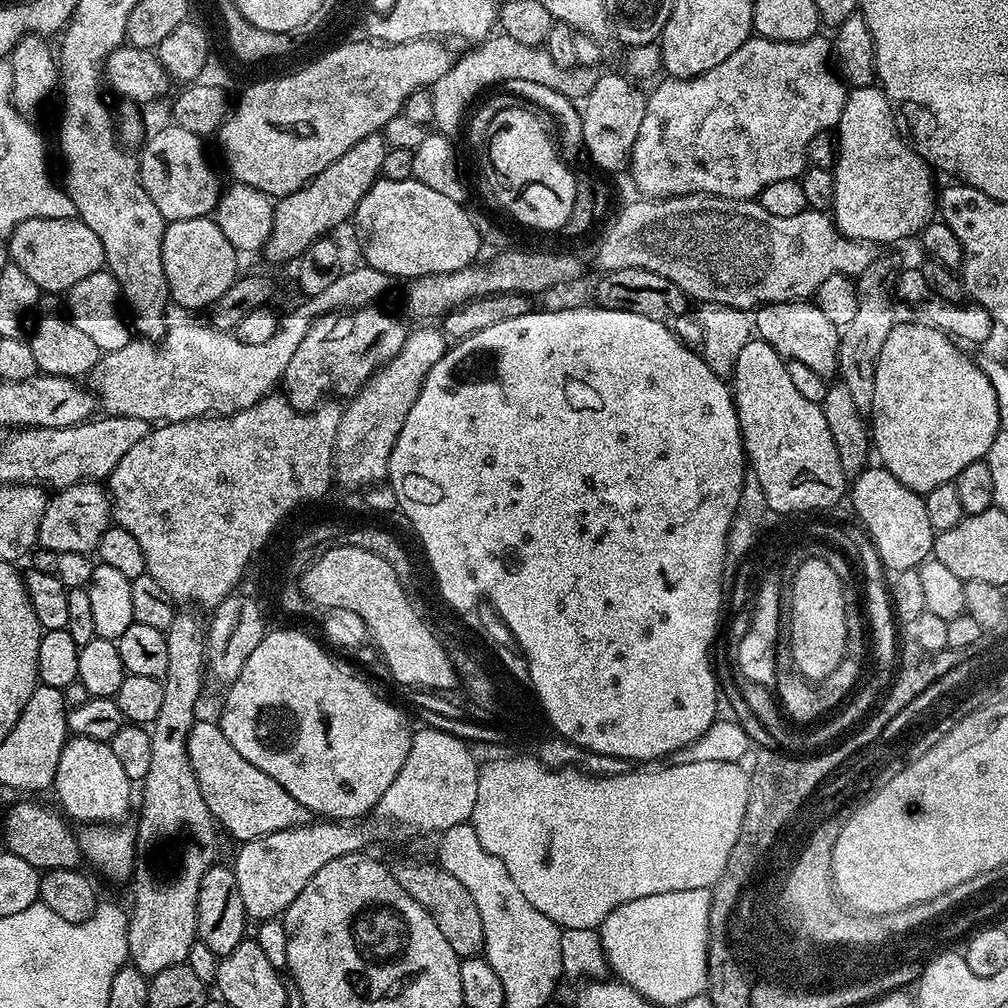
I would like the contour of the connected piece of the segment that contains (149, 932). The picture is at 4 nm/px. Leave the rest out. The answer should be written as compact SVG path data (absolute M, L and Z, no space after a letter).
M180 610L175 613L170 622L166 633L166 674L162 681L162 706L158 710L158 718L154 718L154 722L150 726L150 770L146 770L146 778L142 781L144 788L144 801L140 804L140 821L134 824L134 835L136 838L136 867L134 869L134 879L131 881L132 887L132 912L128 916L128 958L131 967L138 969L143 976L149 978L157 976L162 970L166 970L166 966L174 966L175 964L185 963L190 954L191 947L194 946L198 937L196 935L196 923L198 922L198 886L202 882L202 874L209 866L217 863L216 856L216 828L210 810L206 806L206 802L202 798L202 790L198 786L198 778L194 774L194 770L190 766L190 758L188 757L188 735L193 724L198 719L196 713L196 703L200 700L200 674L205 673L205 635L206 630L200 620L195 616L195 611Z

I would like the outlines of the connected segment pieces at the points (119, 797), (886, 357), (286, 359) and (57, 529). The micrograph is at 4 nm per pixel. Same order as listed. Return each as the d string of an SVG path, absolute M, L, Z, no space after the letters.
M72 736L64 744L62 758L58 758L58 770L54 793L60 799L63 815L69 821L80 820L85 824L115 825L128 812L132 804L133 781L118 762L111 743L107 740Z
M900 322L893 326L890 334L886 334L886 342L882 346L882 354L878 354L876 373L874 374L874 402L870 413L870 440L874 445L875 455L876 452L880 455L879 463L887 468L890 474L894 474L894 478L898 478L898 482L902 482L910 490L927 494L930 490L934 490L934 486L953 483L959 472L966 470L966 466L970 466L970 462L978 462L985 459L990 446L994 442L994 438L1002 431L1002 427L1000 425L995 392L978 367L977 361L973 358L971 360L963 352L965 349L945 332L939 332L919 322L911 323L903 324L903 322Z
M367 266L359 267L352 268L349 272L341 271L334 278L334 282L330 282L329 288L322 290L322 294L307 297L303 301L305 304L298 305L293 312L288 312L285 316L281 315L274 338L258 342L258 346L242 342L231 331L219 332L211 326L203 328L200 324L176 324L172 328L171 325L157 344L143 338L132 338L120 350L103 353L86 377L87 387L94 393L99 407L101 404L107 415L138 418L145 422L156 420L152 422L173 424L209 414L228 416L231 412L249 408L275 389L272 388L275 384L277 387L283 381L286 366L290 366L290 358L294 356L294 350L298 350L298 342L302 342L306 330L317 316L335 310L355 310L375 305L380 302L376 300L382 299L391 290L393 277Z
M81 480L79 484L59 489L49 499L36 539L39 547L46 550L91 553L109 528L111 520L112 502L105 485L95 480Z

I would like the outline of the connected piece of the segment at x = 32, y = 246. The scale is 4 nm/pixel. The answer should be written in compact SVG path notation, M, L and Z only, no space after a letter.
M30 218L12 229L7 240L6 247L11 263L28 275L44 294L67 293L68 289L73 288L82 278L105 267L104 251L102 242L98 242L98 234L94 234L94 230L90 230L78 218Z

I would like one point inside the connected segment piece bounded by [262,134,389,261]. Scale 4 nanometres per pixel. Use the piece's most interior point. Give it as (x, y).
(300, 217)

